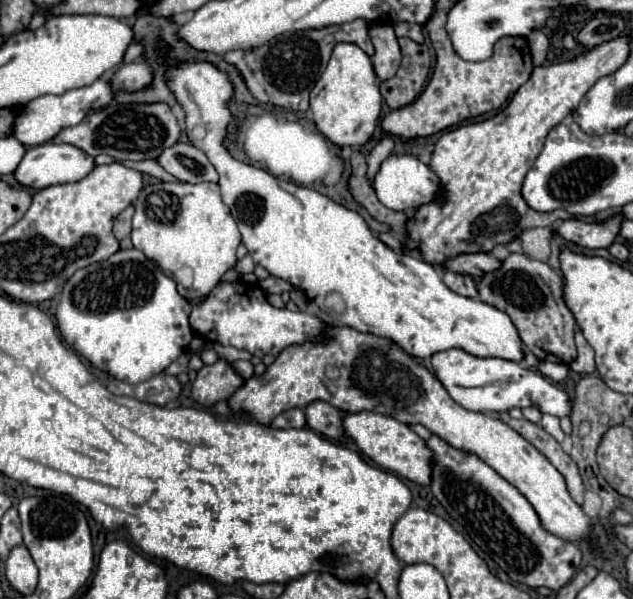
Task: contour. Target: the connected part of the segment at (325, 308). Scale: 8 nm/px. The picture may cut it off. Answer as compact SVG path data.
M208 62L180 64L168 72L168 86L176 94L180 106L186 110L186 132L190 142L208 156L220 174L218 186L222 190L222 200L228 208L232 208L232 216L242 234L242 244L248 248L254 262L264 266L272 276L300 288L308 300L314 300L320 310L328 314L328 320L334 326L350 326L360 332L392 338L416 358L430 358L436 352L458 348L478 358L502 358L510 362L524 360L524 342L508 314L480 300L452 292L432 264L412 254L392 252L384 242L372 236L360 214L332 202L328 196L312 188L276 178L262 168L232 158L224 148L226 124L232 120L226 106L226 102L232 98L232 84L224 72L216 70Z

